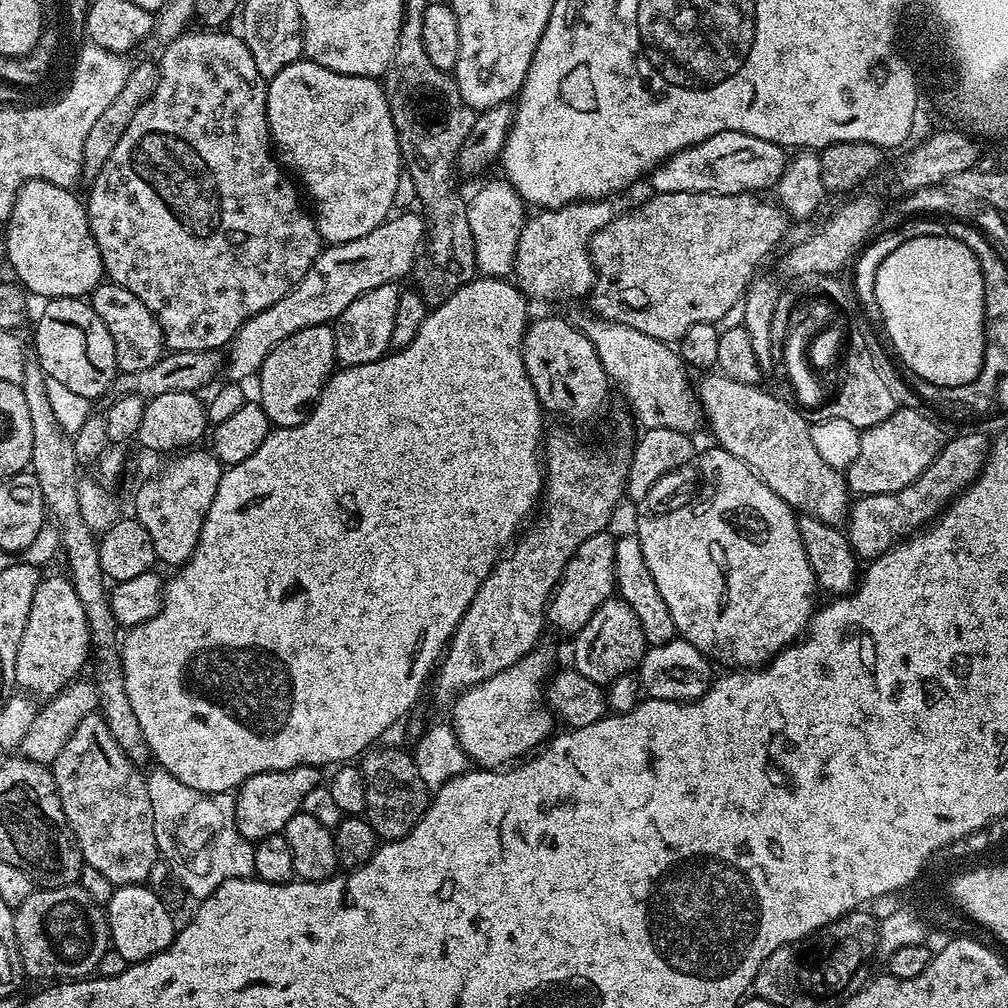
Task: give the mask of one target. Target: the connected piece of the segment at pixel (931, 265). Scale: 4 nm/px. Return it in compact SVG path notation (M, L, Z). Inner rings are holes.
M947 234L914 238L904 242L878 268L874 285L878 310L885 320L883 335L892 343L891 351L905 364L907 371L924 378L934 388L970 384L978 378L984 365L984 296L983 274L978 258L964 245Z

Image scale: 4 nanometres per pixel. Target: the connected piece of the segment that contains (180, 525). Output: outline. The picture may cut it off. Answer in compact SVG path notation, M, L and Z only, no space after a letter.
M188 450L169 459L172 461L164 469L161 467L155 474L149 475L145 479L149 480L136 492L135 519L139 520L142 526L146 526L146 534L150 534L150 542L154 542L156 559L161 565L179 566L192 557L202 534L202 522L206 522L206 514L210 510L210 502L214 502L214 494L218 494L218 482L224 473L219 458L208 450L196 451L200 450Z

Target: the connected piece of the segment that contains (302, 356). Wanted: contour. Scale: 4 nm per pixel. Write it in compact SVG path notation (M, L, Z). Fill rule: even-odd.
M311 324L278 342L278 346L266 354L266 362L262 362L258 373L258 402L262 410L266 410L269 425L297 428L316 407L316 401L336 367L336 334L327 324Z

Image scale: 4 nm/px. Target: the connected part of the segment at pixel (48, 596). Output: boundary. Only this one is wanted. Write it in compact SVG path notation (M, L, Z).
M64 576L41 579L34 594L34 602L30 602L30 618L26 618L26 630L22 630L22 642L18 646L17 685L36 698L54 697L83 673L80 671L89 660L86 610L74 586Z

